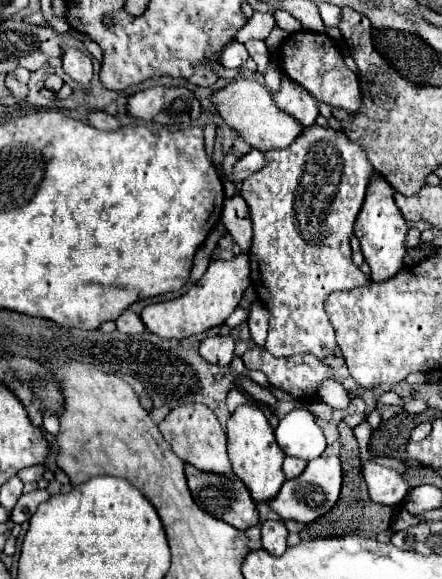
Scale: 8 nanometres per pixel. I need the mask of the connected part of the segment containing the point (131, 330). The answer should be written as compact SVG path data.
M131 310L121 312L121 316L115 320L115 324L117 324L117 330L125 332L125 334L139 334L145 330L145 324L141 322L141 318Z

